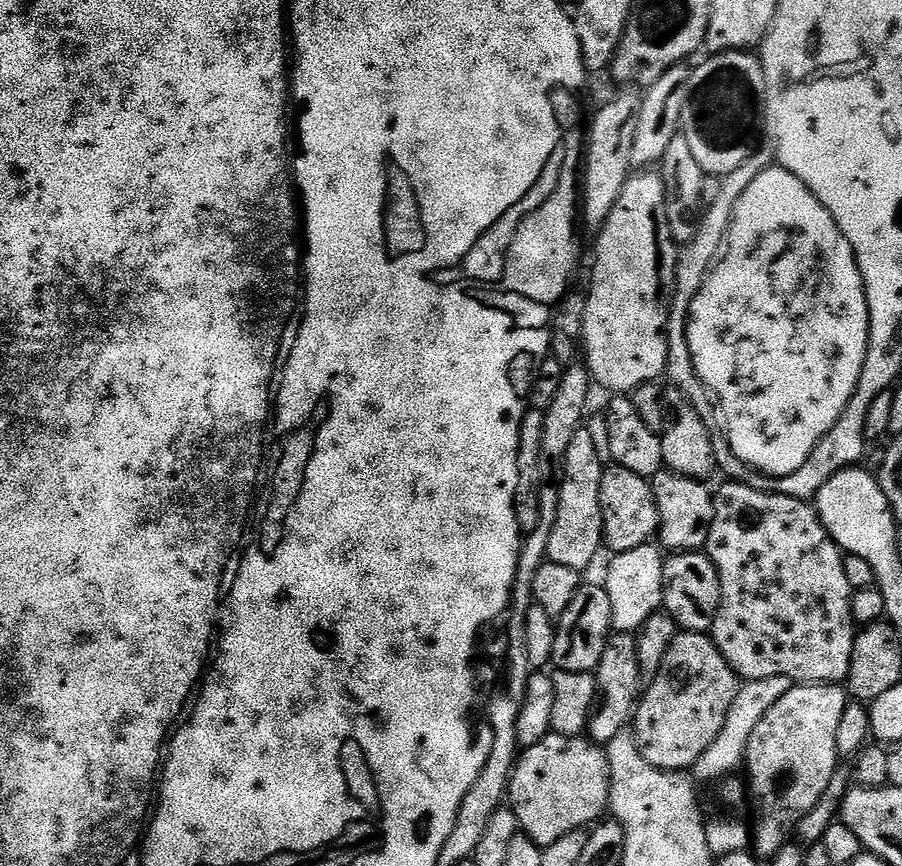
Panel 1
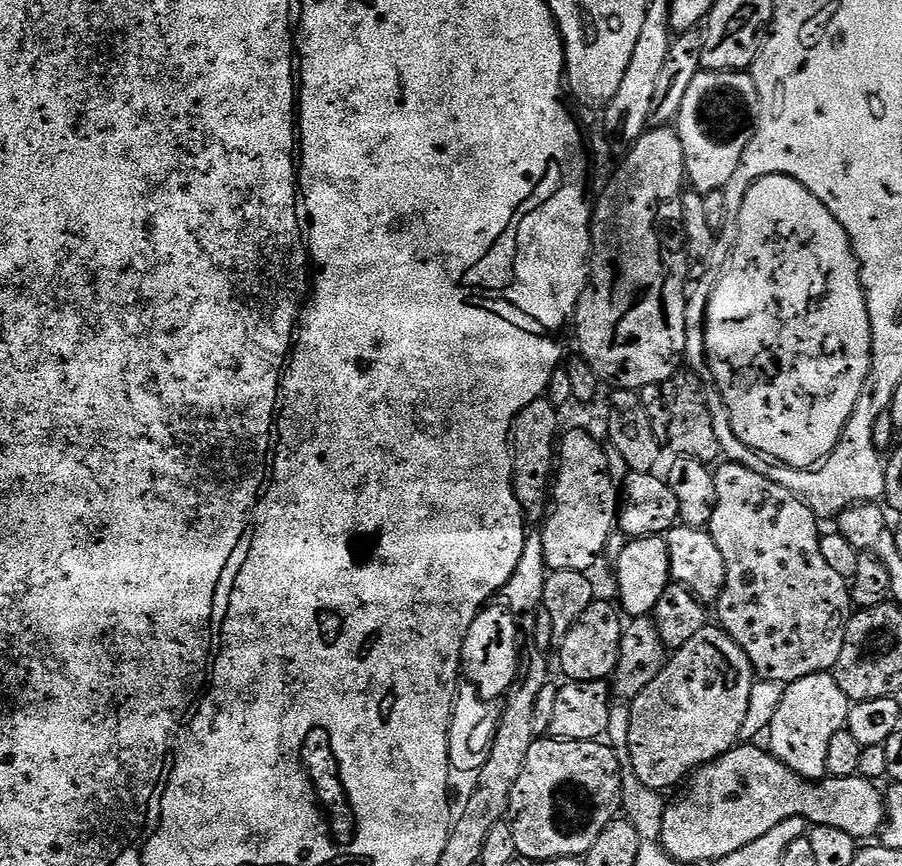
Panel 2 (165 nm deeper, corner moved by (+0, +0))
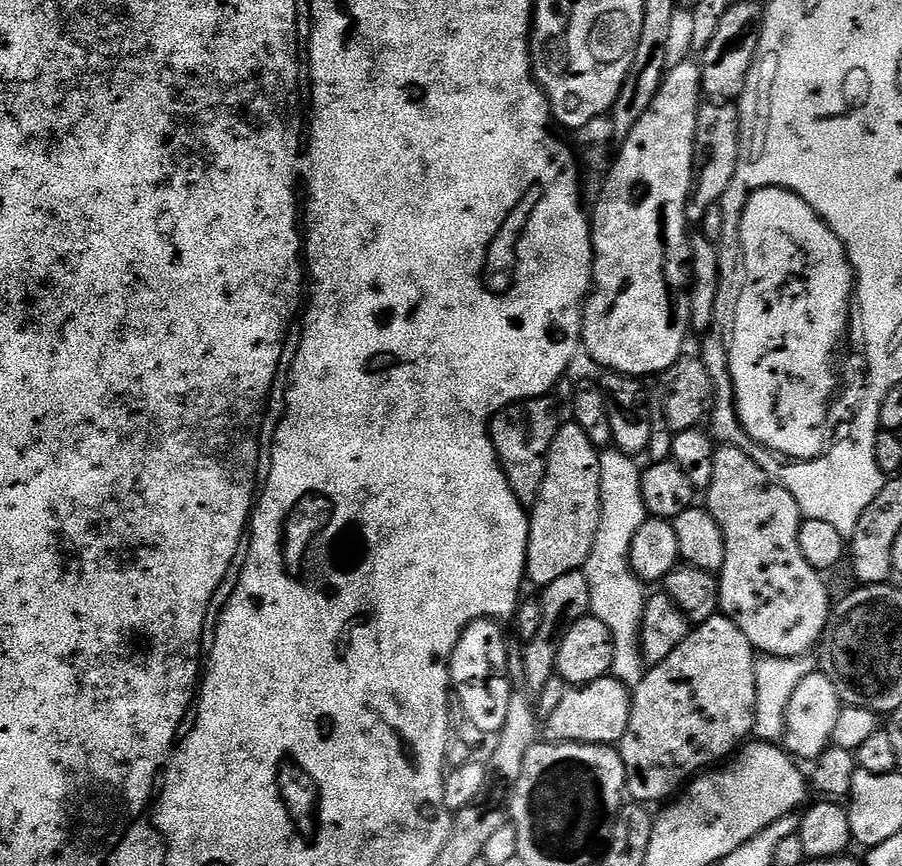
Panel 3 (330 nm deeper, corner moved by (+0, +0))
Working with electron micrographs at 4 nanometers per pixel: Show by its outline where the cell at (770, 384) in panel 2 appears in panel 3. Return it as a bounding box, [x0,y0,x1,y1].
[728,188,850,456]

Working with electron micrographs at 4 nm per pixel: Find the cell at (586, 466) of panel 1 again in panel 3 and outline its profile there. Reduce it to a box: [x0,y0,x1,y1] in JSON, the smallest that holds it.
[526,423,600,590]

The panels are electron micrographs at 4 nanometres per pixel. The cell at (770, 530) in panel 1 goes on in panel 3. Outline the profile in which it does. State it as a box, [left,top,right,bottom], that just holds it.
[706,444,834,660]

